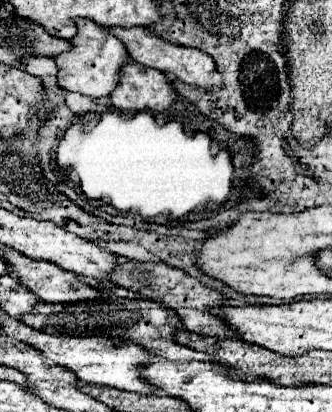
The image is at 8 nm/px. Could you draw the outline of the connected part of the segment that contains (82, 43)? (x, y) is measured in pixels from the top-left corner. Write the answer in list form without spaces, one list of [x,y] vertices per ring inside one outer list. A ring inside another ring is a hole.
[[[80,19],[78,23],[78,37],[72,37],[72,51],[54,57],[58,63],[58,85],[66,91],[74,91],[80,95],[88,97],[108,97],[118,81],[120,81],[120,71],[126,63],[130,63],[130,57],[126,53],[126,47],[118,37],[114,37],[106,27],[90,21],[90,19]]]

